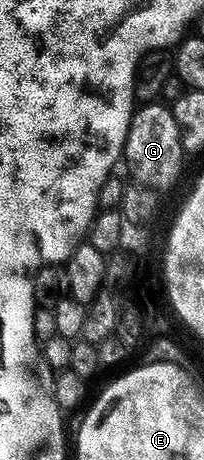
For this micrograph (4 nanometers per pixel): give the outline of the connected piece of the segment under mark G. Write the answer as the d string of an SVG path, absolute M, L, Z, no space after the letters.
M140 103L136 107L135 112L131 115L131 125L122 154L125 164L127 160L128 170L135 175L132 177L152 190L173 187L183 172L183 159L185 159L177 122L173 122L170 107L166 103L158 103Z

